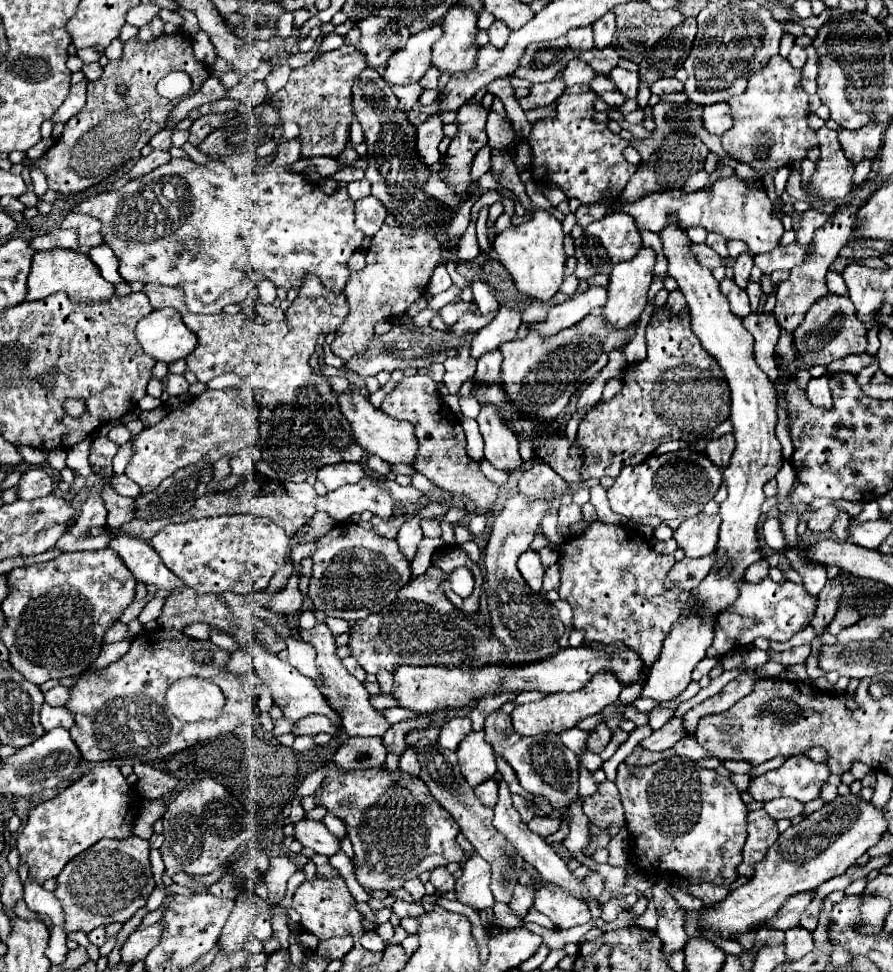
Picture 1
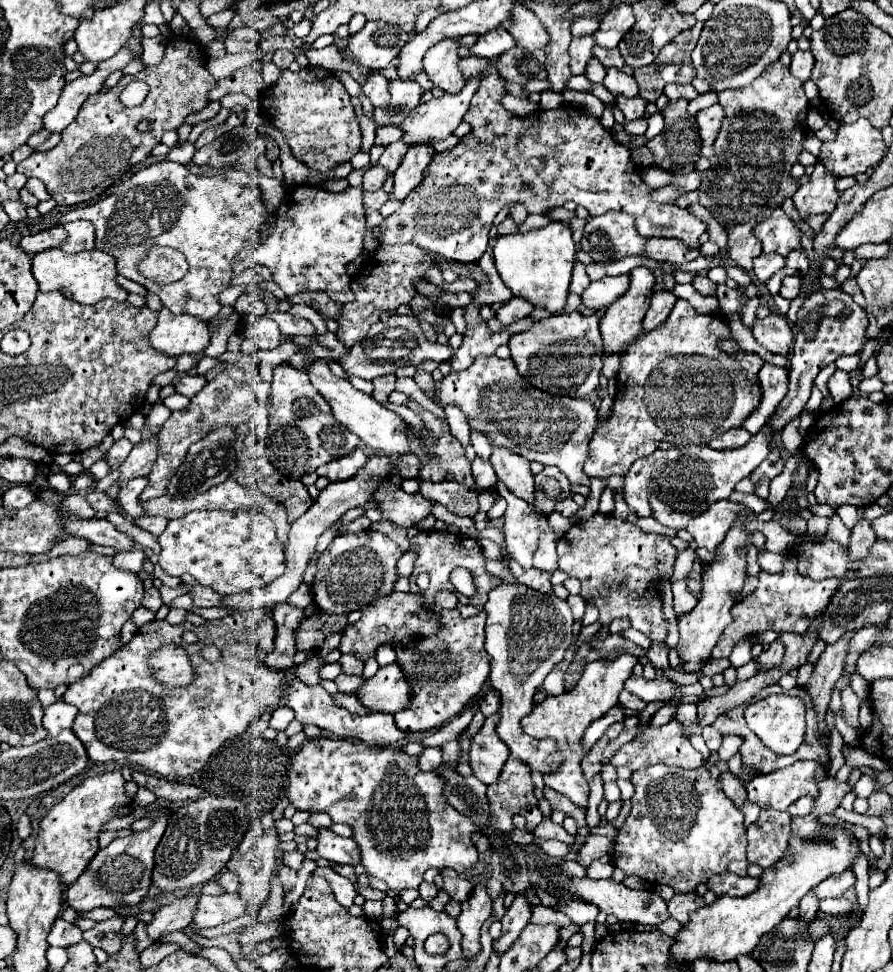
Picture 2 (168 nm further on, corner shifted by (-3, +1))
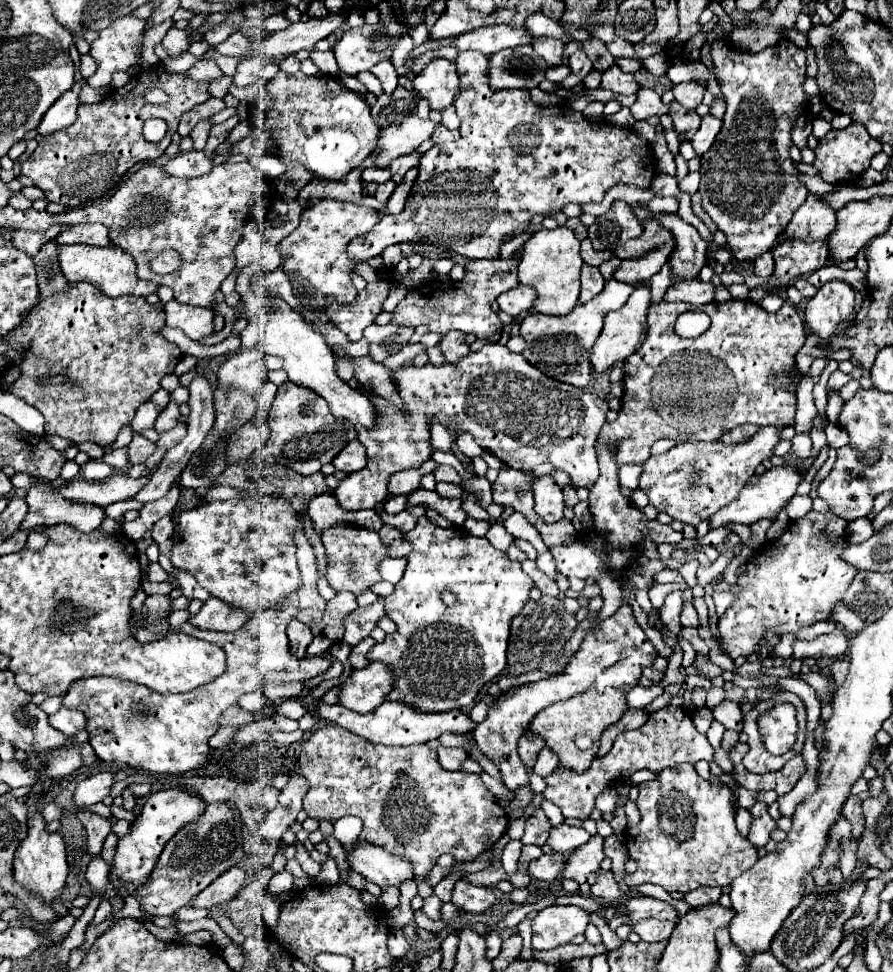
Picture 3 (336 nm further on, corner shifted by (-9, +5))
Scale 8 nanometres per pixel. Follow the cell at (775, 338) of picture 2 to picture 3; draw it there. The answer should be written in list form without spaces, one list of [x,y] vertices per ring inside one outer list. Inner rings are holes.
[[[727,300],[709,302],[697,306],[711,318],[711,326],[695,340],[681,338],[675,334],[673,324],[679,312],[693,310],[693,304],[685,302],[659,302],[651,304],[647,314],[647,336],[641,348],[623,362],[623,398],[619,418],[601,428],[597,442],[613,446],[615,462],[643,464],[651,454],[651,446],[661,438],[673,438],[679,442],[709,440],[715,442],[721,434],[741,424],[755,426],[793,426],[795,424],[795,392],[775,388],[773,378],[779,372],[795,368],[795,354],[805,344],[807,332],[801,316],[791,304],[783,304],[781,310],[765,312],[757,302],[751,300]]]

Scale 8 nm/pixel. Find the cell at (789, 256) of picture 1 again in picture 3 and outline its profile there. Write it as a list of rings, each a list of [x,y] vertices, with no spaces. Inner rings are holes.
[[[765,252],[765,254],[761,254],[761,256],[755,260],[753,268],[755,268],[755,274],[757,274],[757,276],[761,276],[761,278],[767,278],[767,276],[771,276],[771,274],[773,274],[773,270],[775,270],[775,262],[773,262],[773,256],[771,256],[771,252]]]

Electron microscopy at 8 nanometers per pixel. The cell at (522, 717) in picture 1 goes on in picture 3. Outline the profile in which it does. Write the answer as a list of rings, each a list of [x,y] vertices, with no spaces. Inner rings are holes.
[[[597,686],[593,688],[587,688],[585,694],[577,694],[565,702],[557,702],[557,704],[551,704],[547,708],[543,708],[541,712],[535,714],[535,718],[531,720],[531,732],[535,736],[541,736],[545,740],[545,744],[553,750],[553,754],[559,758],[559,766],[561,768],[569,768],[573,772],[585,772],[589,766],[591,766],[591,760],[599,748],[599,736],[601,732],[609,726],[609,724],[615,724],[623,712],[627,710],[627,704],[625,704],[625,694],[629,692],[631,686],[617,686],[615,692],[599,692]],[[577,736],[587,736],[593,740],[593,746],[587,748],[587,750],[581,750],[575,740]]]

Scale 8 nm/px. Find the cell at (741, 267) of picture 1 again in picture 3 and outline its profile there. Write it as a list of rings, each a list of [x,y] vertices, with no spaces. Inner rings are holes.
[[[719,38],[713,44],[715,74],[721,80],[721,92],[727,98],[727,112],[723,116],[723,128],[717,140],[701,156],[701,206],[711,216],[711,220],[725,232],[727,248],[735,260],[751,264],[761,252],[771,250],[771,246],[785,232],[785,226],[793,218],[793,212],[805,202],[809,190],[799,182],[799,170],[789,156],[791,130],[801,114],[809,112],[809,94],[803,90],[805,82],[805,52],[791,40],[781,40],[777,48],[767,48],[757,54],[737,52],[727,48],[727,42]]]

